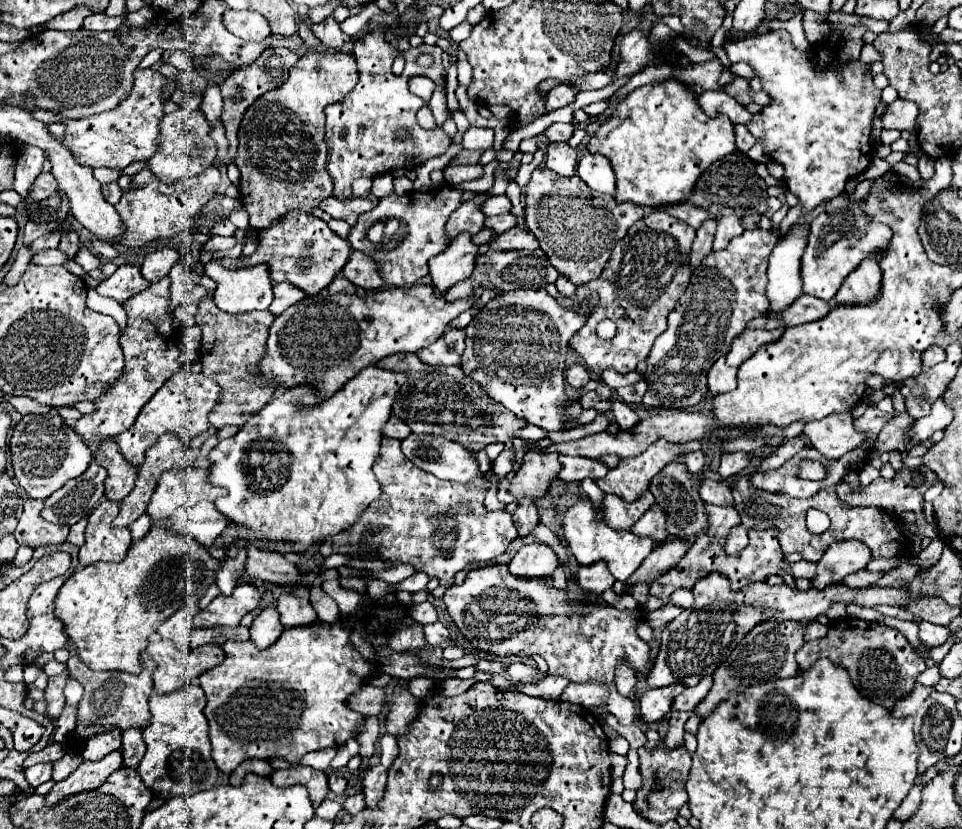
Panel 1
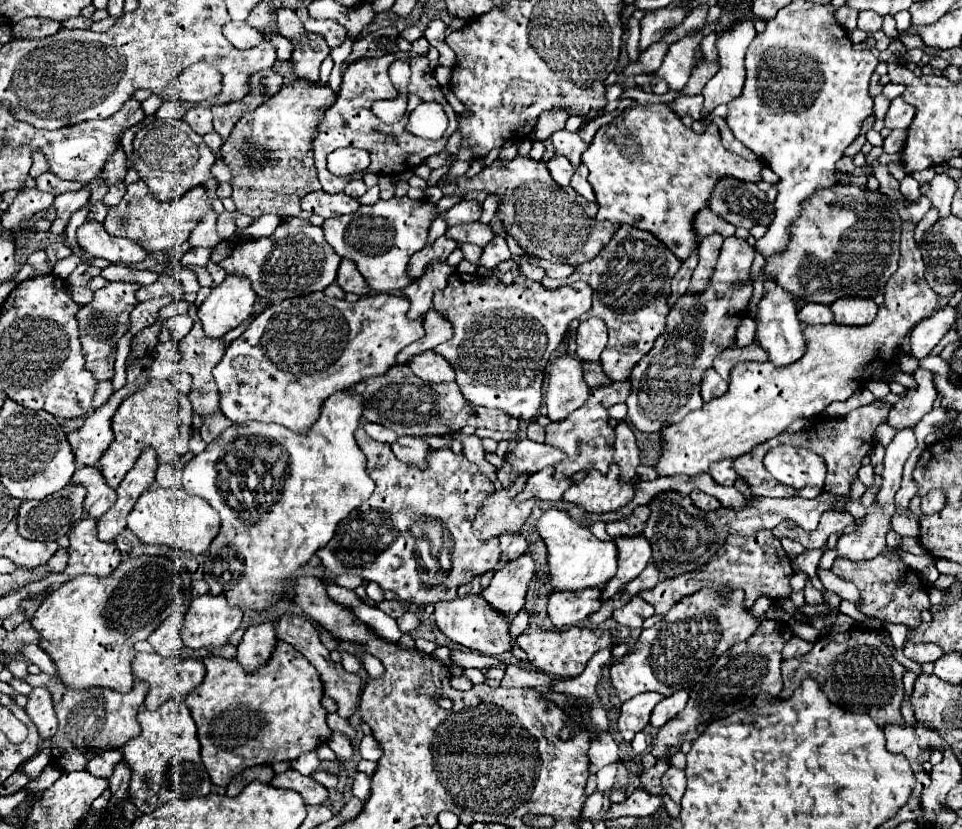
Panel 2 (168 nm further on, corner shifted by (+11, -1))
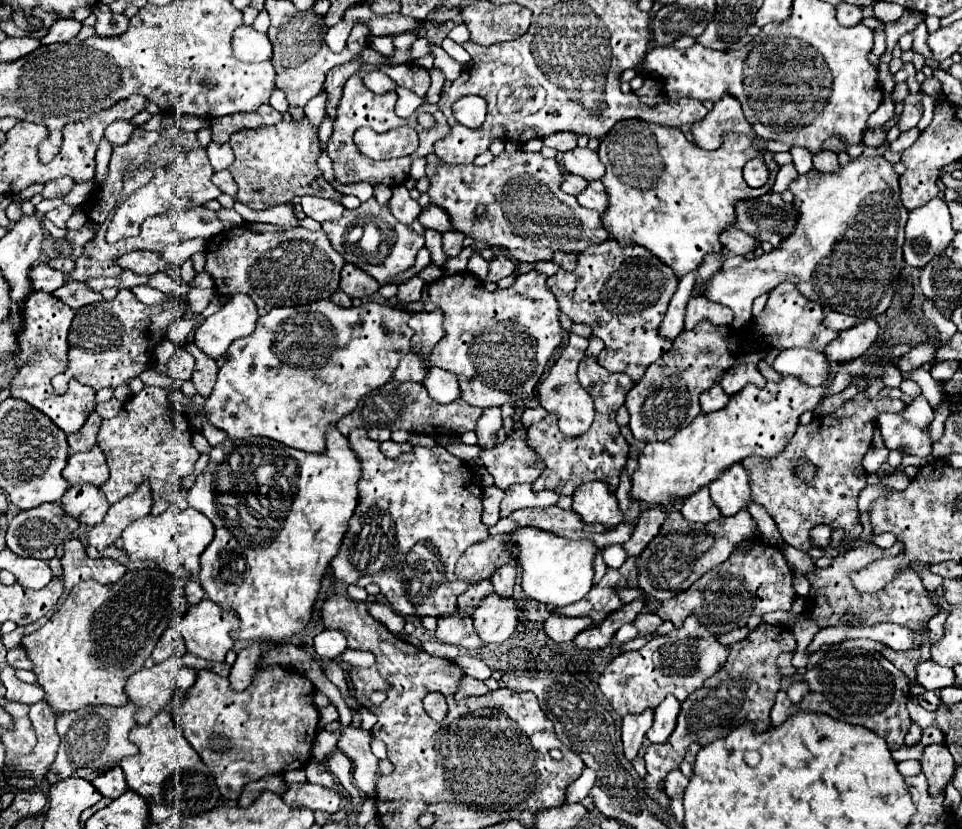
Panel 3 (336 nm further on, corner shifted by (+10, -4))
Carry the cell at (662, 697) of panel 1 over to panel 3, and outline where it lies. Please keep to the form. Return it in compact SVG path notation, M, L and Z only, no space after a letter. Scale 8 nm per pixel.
M648 708L646 712L622 718L622 744L624 744L624 756L628 760L634 760L638 756L640 744L652 726L652 712L654 710Z

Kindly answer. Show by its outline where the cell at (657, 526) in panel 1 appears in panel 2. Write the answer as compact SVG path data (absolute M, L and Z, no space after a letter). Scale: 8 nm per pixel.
M623 537L617 543L617 573L605 583L601 591L601 601L607 601L621 593L629 581L633 581L649 563L651 549L645 537Z

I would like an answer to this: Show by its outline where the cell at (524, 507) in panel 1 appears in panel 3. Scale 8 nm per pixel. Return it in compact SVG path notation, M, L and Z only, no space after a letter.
M510 560L506 564L502 564L500 568L496 568L492 582L494 582L494 592L508 598L512 596L512 588L516 584L516 576L518 576L518 562Z

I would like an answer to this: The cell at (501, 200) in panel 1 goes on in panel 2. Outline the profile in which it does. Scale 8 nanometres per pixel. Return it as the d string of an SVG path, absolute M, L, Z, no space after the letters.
M459 201L445 213L445 223L451 225L461 225L461 223L473 223L479 221L481 217L481 205L477 201Z

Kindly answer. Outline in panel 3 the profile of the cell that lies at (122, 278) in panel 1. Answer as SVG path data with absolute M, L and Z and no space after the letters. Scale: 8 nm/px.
M120 290L110 302L102 300L78 308L68 336L70 362L66 372L54 378L54 390L64 392L70 378L76 378L94 390L126 384L130 378L150 368L156 344L168 336L168 324L180 320L184 312L186 298L176 296L176 300L172 300L166 308L154 308L138 302L132 290Z

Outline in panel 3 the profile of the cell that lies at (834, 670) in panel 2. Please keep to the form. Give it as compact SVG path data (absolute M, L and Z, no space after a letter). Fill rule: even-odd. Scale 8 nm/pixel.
M836 648L824 652L822 660L808 672L782 678L782 688L772 708L772 726L782 724L798 710L824 712L836 720L844 720L848 724L860 724L876 732L888 742L890 750L898 750L904 746L904 736L908 734L912 722L906 710L908 696L910 696L908 678L890 660L886 660L882 652L870 652L862 648L850 648L850 650ZM794 682L804 682L810 688L808 694L798 704L792 704L786 694L788 686Z

